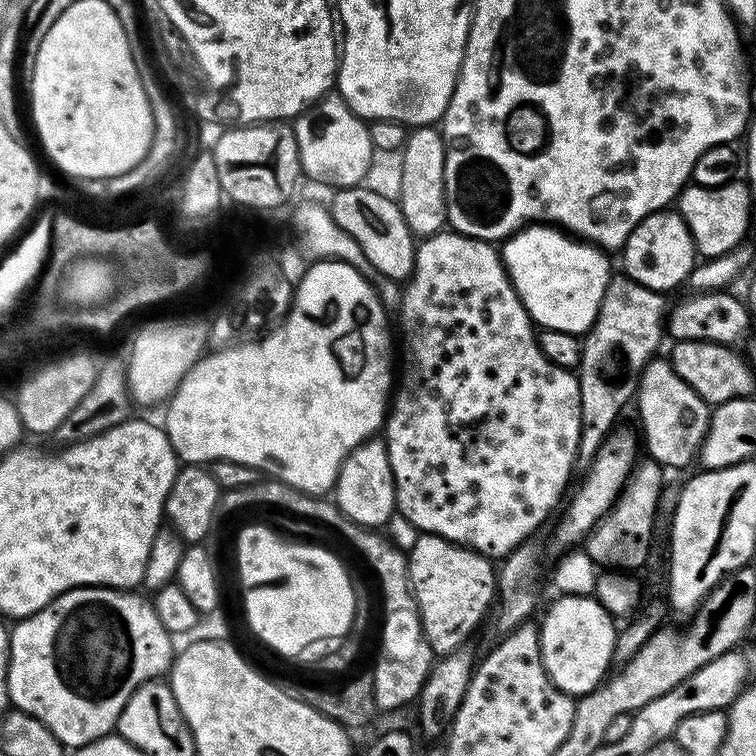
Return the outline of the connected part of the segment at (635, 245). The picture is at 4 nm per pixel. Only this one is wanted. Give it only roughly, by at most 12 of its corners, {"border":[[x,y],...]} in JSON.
{"border":[[676,210],[647,216],[622,249],[631,280],[665,294],[698,263]]}

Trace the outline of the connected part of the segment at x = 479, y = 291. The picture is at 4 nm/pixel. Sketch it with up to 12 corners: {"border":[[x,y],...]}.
{"border":[[423,237],[382,429],[396,512],[509,556],[580,381],[499,251]]}

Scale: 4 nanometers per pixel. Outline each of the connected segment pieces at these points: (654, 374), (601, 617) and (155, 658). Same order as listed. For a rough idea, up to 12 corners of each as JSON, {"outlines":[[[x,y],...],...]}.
{"outlines":[[[667,359],[644,367],[642,448],[665,469],[697,463],[713,409]],[[561,595],[539,621],[554,686],[595,691],[618,628],[592,596]],[[72,588],[8,637],[8,698],[75,750],[174,659],[151,599]]]}

